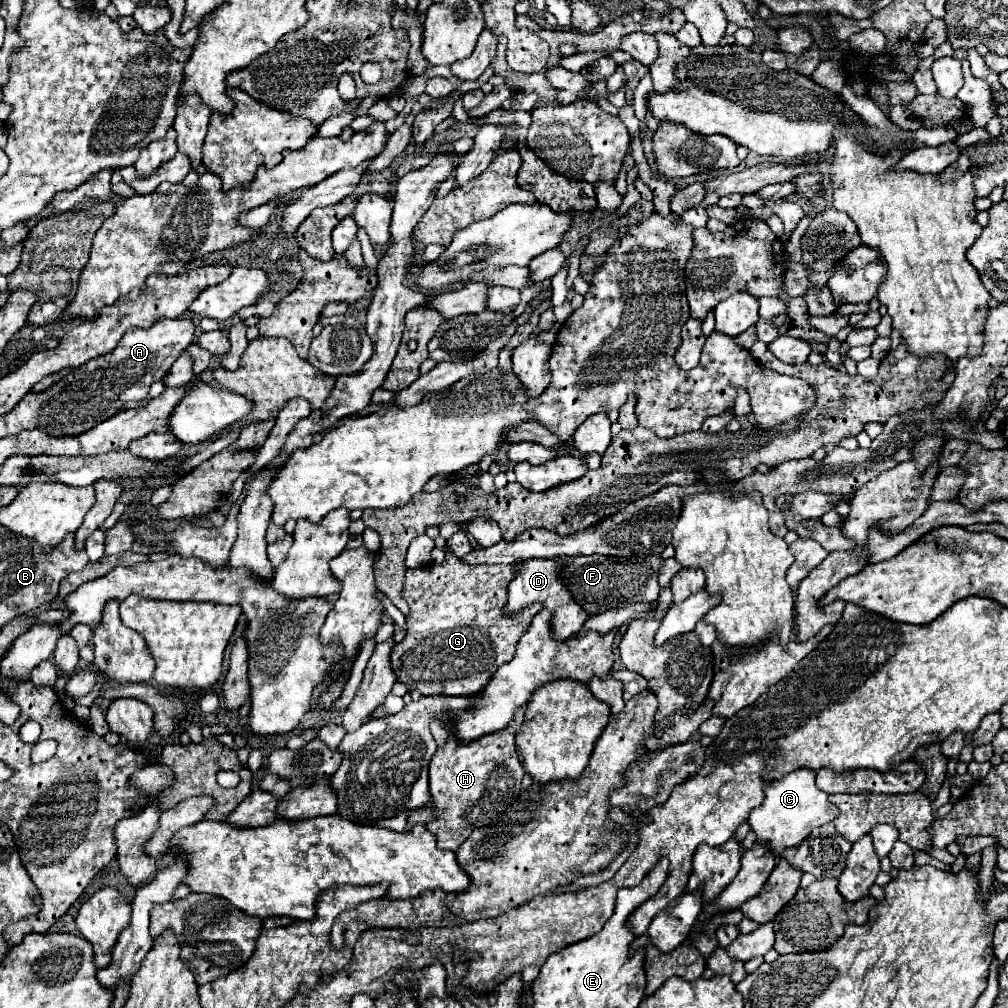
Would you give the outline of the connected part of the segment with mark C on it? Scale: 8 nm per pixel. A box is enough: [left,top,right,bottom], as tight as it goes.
[748,768,838,856]

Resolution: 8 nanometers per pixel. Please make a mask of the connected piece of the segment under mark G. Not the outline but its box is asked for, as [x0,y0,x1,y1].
[392,554,542,696]

